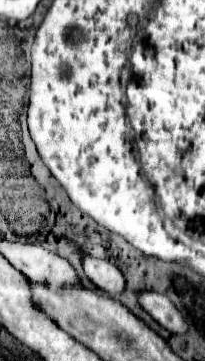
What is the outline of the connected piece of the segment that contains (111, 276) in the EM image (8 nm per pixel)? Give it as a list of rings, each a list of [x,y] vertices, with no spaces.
[[[84,257],[84,269],[86,269],[86,277],[102,291],[122,295],[122,291],[126,289],[126,279],[122,271],[110,261]]]

